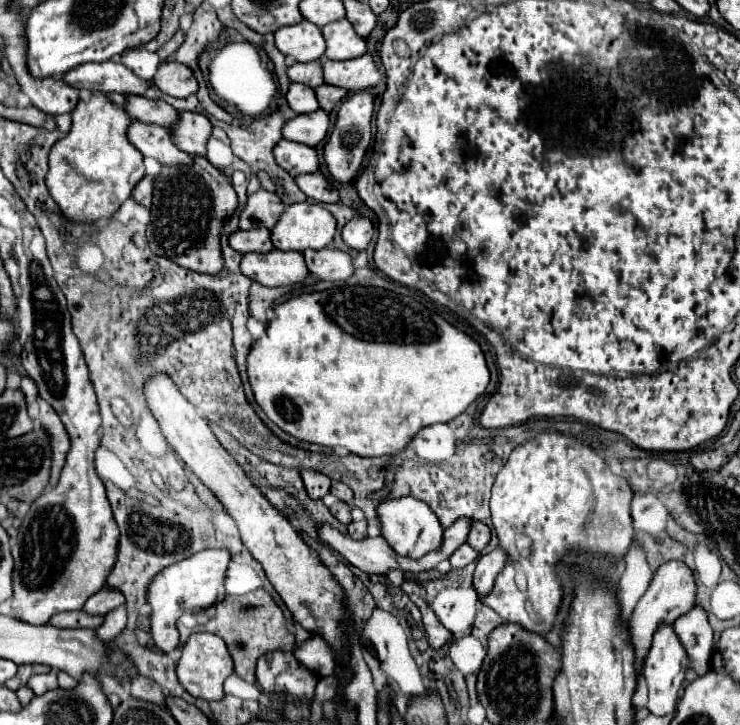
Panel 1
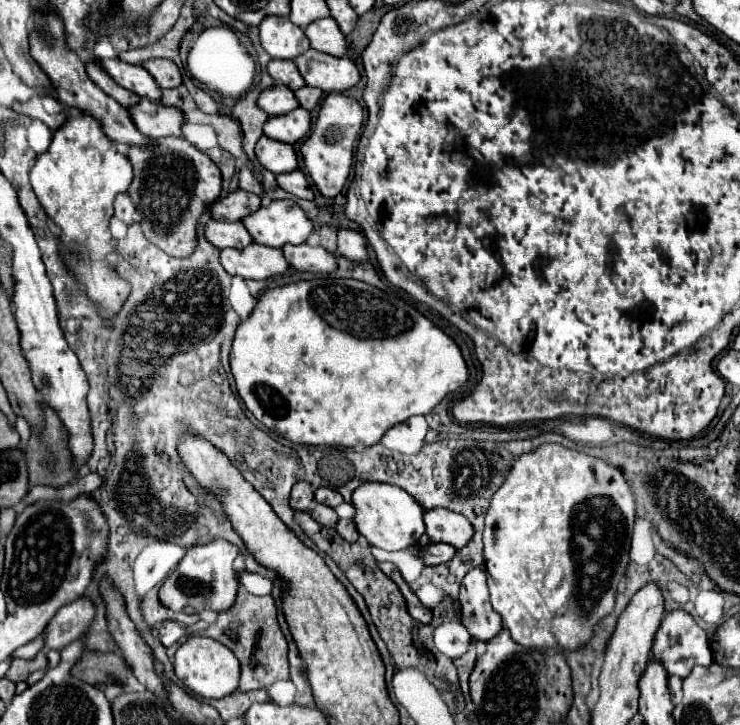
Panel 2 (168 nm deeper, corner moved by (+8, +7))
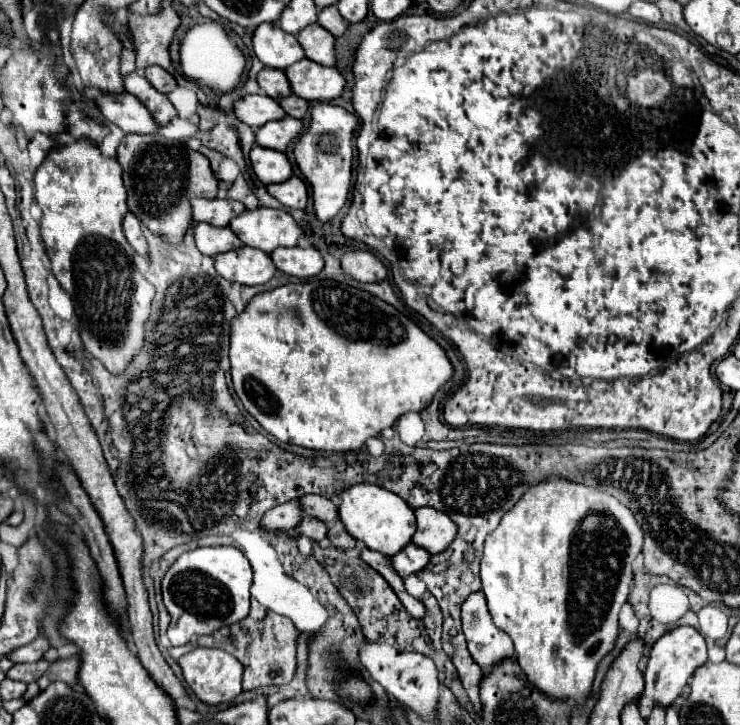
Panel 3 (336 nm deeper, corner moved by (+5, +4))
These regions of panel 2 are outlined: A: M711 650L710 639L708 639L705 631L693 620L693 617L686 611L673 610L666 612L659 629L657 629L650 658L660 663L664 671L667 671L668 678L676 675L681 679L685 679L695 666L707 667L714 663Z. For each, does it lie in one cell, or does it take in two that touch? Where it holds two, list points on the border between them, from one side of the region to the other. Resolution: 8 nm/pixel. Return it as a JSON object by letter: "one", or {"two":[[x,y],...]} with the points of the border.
{"A":"one"}

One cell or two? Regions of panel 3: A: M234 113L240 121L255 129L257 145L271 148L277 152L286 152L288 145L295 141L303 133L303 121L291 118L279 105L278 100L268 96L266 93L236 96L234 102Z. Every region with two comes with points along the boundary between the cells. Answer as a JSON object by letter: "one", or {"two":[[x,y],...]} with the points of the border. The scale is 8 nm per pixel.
{"A":{"two":[[287,115],[268,121],[255,129]]}}

